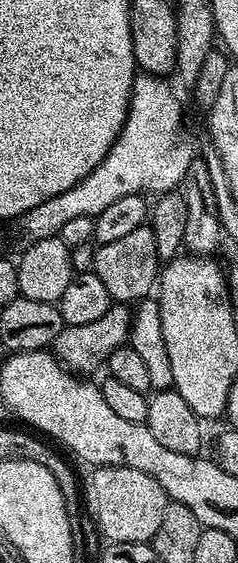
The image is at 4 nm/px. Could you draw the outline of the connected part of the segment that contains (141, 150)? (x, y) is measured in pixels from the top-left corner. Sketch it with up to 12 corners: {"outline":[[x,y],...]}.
{"outline":[[139,73],[122,131],[84,180],[17,219],[59,237],[120,196],[181,187],[196,158],[165,77]]}

